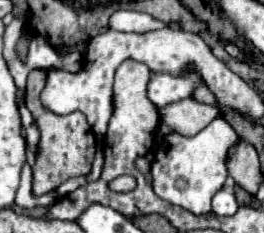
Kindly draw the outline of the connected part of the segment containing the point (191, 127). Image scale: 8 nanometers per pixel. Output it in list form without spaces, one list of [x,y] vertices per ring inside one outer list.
[[[192,97],[166,105],[166,107],[158,109],[158,113],[160,113],[160,119],[166,121],[168,127],[172,127],[180,135],[188,135],[188,137],[202,131],[206,125],[210,125],[210,121],[214,121],[214,117],[220,117],[220,111],[216,105],[198,103]]]

